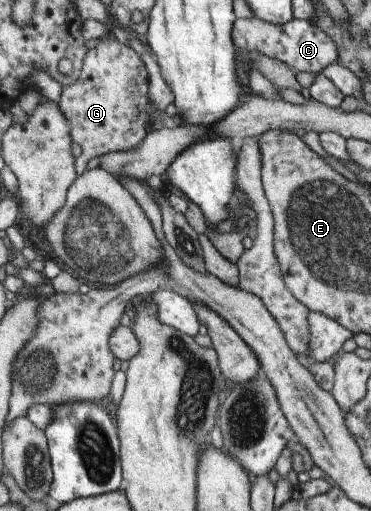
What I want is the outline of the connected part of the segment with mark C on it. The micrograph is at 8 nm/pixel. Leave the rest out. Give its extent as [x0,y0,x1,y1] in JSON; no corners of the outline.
[233,17,339,73]

